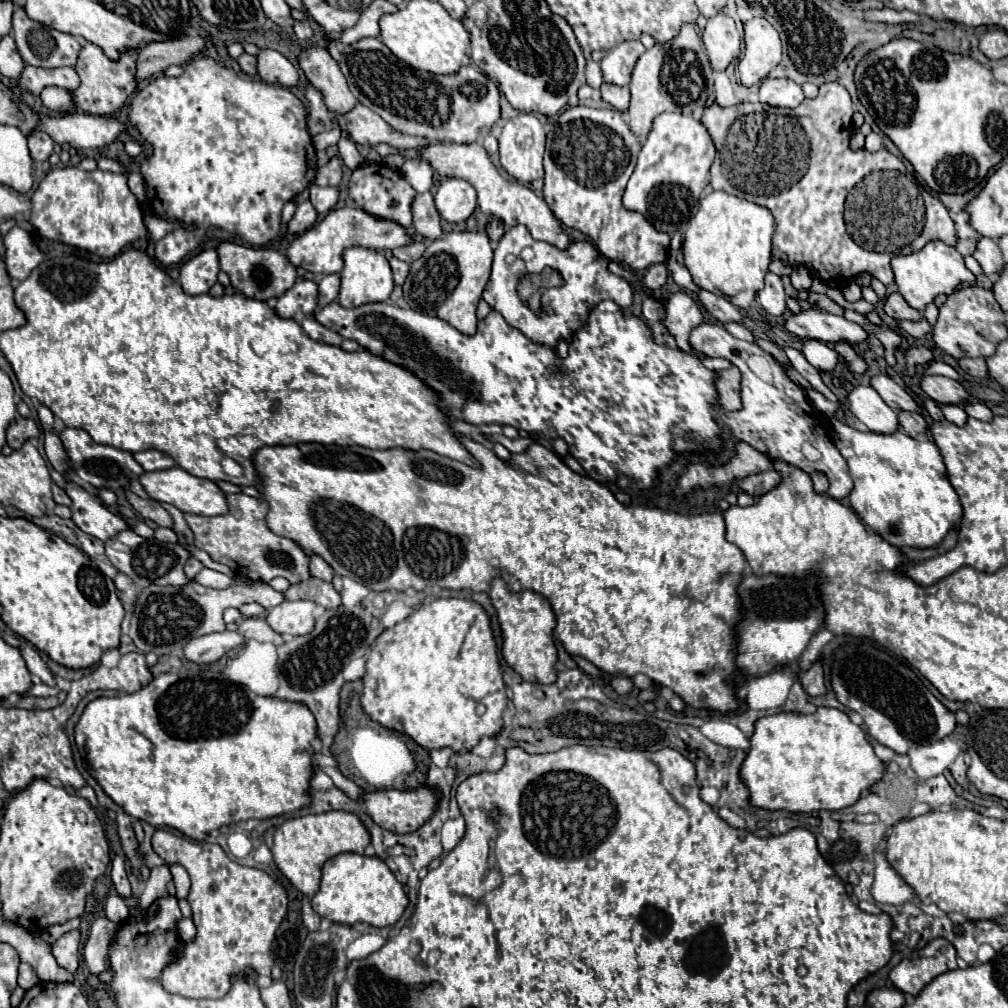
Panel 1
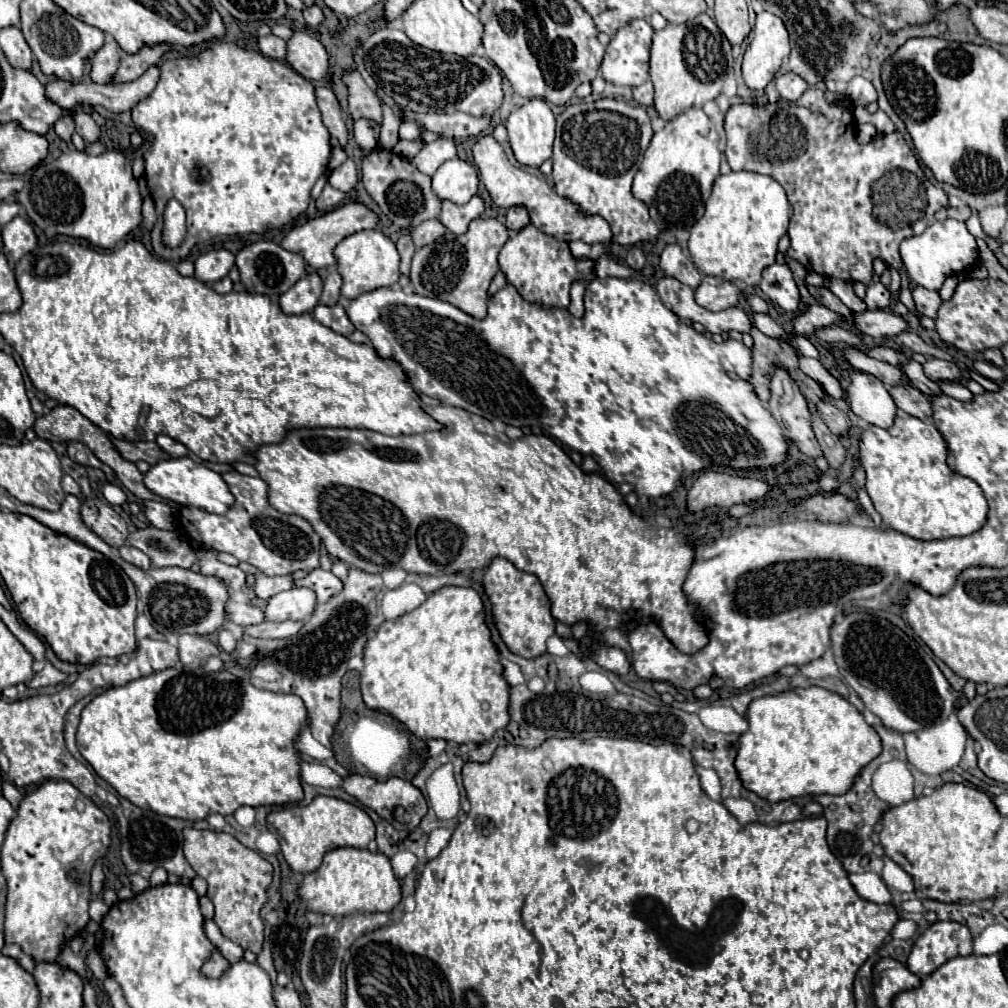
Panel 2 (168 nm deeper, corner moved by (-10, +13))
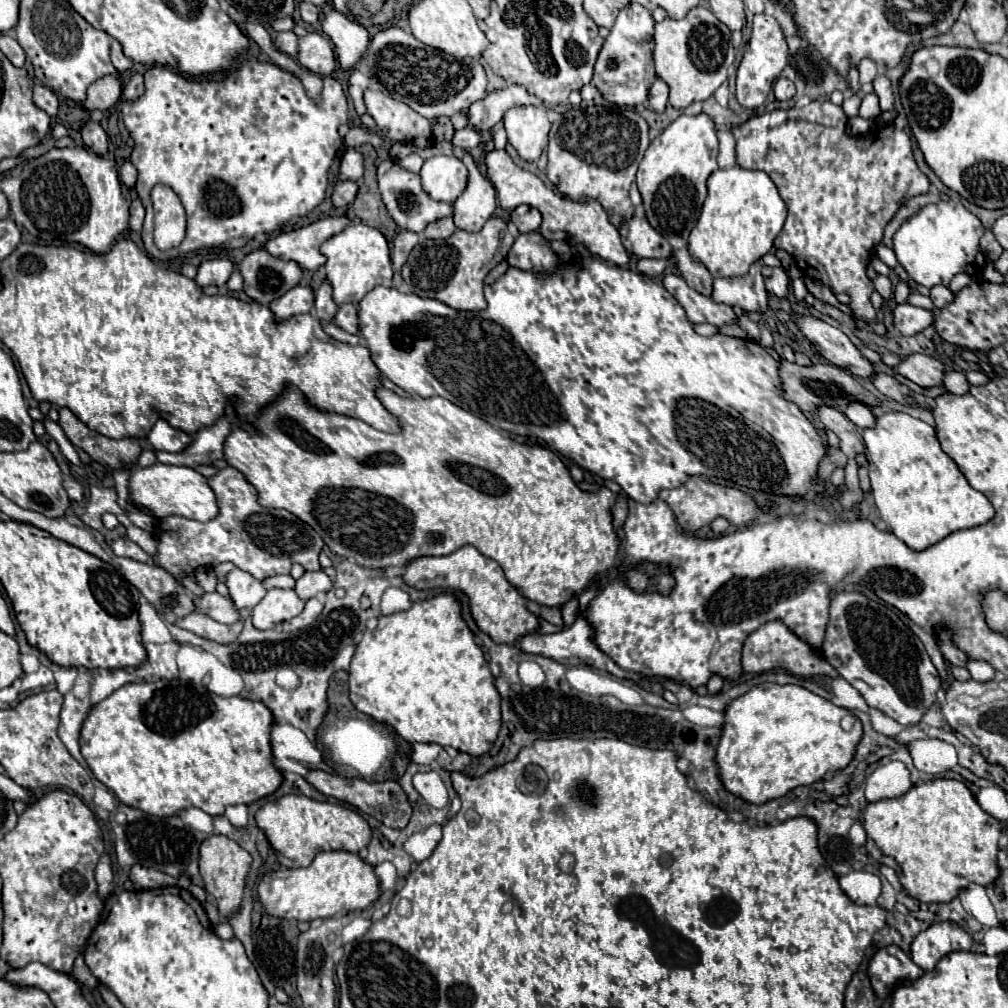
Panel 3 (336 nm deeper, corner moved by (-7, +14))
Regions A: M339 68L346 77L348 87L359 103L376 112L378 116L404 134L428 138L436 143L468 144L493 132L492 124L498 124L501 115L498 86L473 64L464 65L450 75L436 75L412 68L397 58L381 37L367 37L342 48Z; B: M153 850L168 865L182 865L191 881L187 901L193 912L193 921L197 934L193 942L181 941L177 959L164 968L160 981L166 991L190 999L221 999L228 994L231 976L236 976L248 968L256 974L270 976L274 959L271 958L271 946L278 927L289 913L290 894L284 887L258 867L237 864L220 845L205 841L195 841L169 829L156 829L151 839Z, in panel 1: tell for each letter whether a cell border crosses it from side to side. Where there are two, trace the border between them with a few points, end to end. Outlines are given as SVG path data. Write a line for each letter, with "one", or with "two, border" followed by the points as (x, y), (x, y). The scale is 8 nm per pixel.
A: one
B: one

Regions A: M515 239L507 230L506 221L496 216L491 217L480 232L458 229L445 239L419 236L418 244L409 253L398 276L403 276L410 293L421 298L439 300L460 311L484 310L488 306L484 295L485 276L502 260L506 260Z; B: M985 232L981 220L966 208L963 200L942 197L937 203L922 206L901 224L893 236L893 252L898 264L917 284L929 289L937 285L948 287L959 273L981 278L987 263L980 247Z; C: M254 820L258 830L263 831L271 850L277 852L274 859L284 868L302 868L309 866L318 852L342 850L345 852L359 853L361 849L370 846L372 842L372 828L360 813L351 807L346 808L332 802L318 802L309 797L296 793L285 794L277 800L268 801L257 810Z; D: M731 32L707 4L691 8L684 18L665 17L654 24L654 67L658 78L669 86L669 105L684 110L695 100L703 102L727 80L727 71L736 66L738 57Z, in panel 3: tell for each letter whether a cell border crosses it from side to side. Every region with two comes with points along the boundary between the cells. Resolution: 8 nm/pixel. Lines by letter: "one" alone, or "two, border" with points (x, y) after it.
A: one
B: one
C: one
D: one

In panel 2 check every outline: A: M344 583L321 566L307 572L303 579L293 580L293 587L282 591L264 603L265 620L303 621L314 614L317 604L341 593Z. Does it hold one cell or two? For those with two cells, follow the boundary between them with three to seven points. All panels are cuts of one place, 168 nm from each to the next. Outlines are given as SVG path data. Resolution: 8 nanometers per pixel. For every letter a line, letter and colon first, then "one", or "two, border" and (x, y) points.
A: two, border (293, 586), (309, 588), (314, 593), (317, 603)

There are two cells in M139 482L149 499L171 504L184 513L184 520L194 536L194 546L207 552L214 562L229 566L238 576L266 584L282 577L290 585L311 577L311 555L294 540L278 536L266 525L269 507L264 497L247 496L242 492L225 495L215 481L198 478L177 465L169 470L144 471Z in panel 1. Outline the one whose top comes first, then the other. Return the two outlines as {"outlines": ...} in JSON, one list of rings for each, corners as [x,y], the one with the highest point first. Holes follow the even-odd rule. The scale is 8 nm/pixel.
{"outlines":[[[[176,465],[169,470],[144,471],[139,476],[139,482],[144,487],[149,499],[176,506],[180,512],[198,516],[220,516],[228,512],[226,495],[215,481],[198,478],[198,476],[182,470],[180,466]]],[[[242,492],[226,494],[226,503],[228,512],[220,516],[184,513],[184,520],[194,536],[194,546],[207,552],[214,562],[229,566],[235,574],[253,582],[269,584],[272,579],[282,577],[293,585],[311,577],[311,555],[294,540],[278,536],[266,525],[269,507],[264,497],[247,496]]]]}

